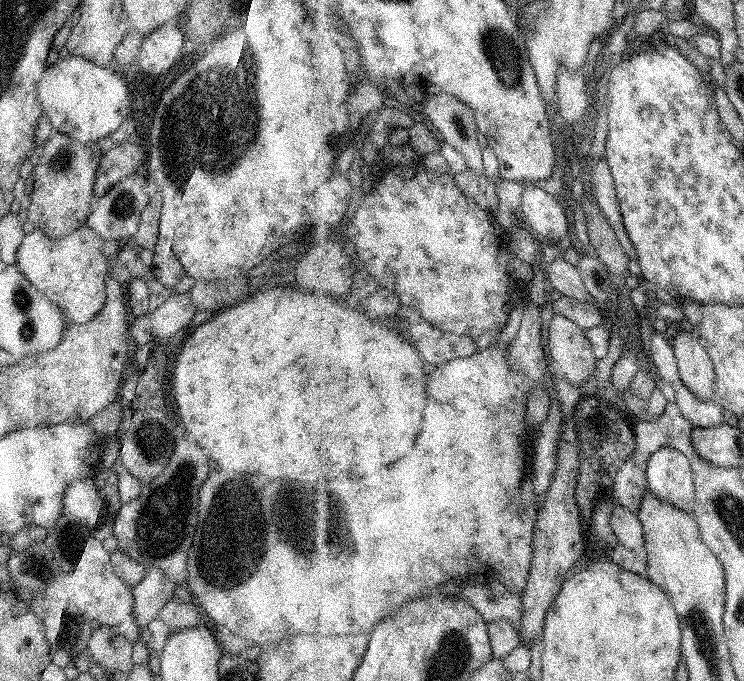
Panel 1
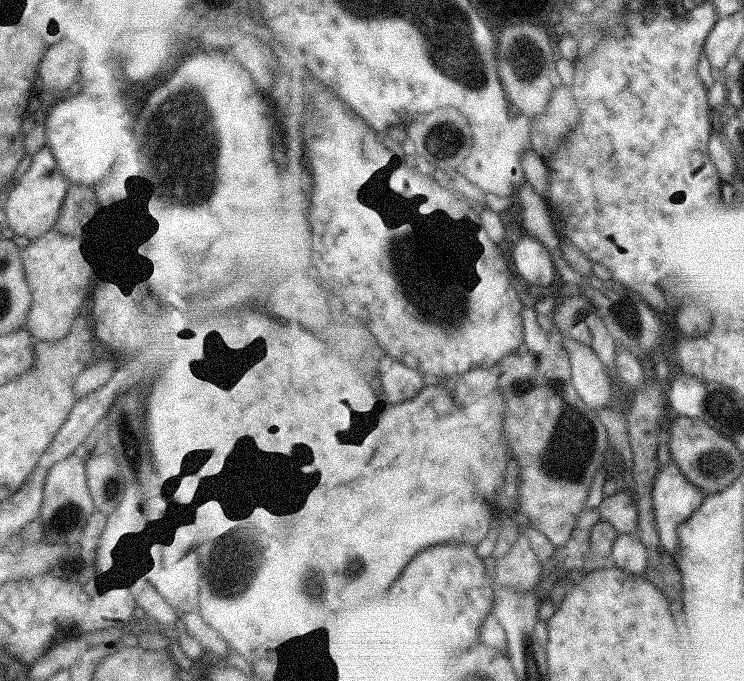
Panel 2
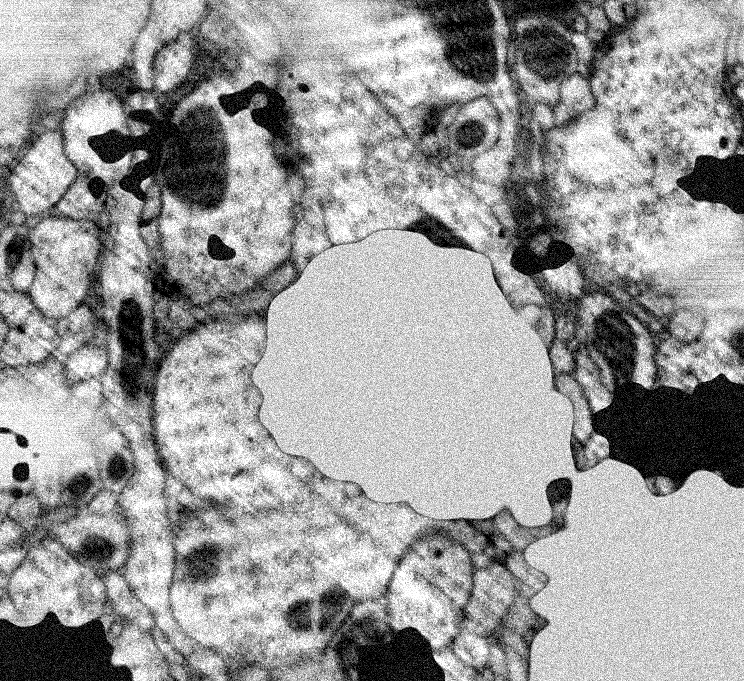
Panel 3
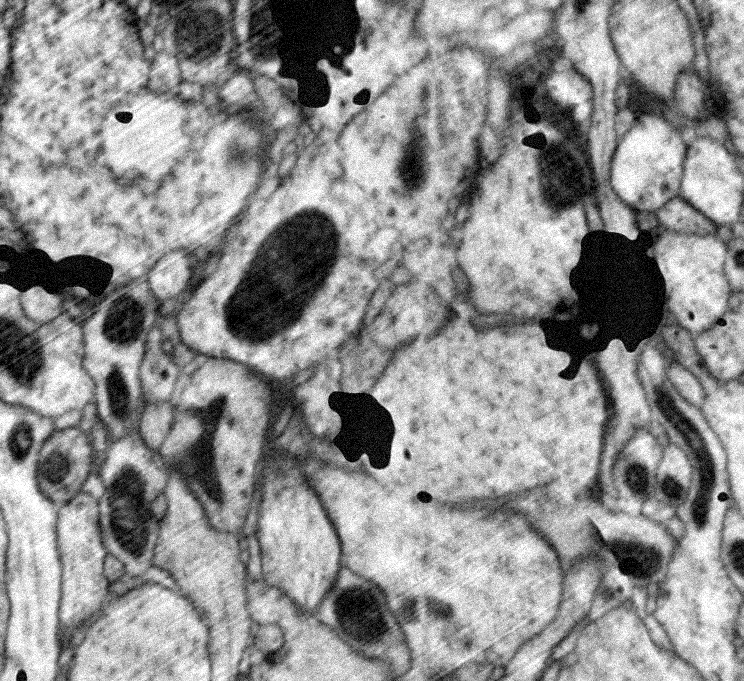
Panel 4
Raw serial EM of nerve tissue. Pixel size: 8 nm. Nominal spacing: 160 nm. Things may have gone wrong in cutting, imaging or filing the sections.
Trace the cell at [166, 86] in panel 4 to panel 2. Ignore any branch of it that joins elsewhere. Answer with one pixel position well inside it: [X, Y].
[549, 132]

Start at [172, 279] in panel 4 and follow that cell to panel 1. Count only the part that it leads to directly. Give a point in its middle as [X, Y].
[545, 213]

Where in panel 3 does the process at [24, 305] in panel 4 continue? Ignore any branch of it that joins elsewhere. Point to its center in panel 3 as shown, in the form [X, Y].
[687, 326]

